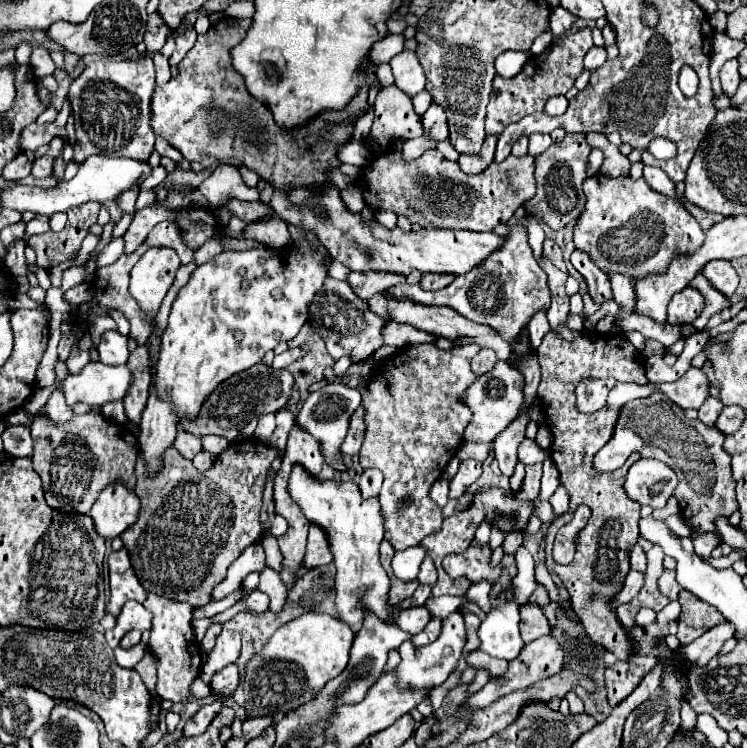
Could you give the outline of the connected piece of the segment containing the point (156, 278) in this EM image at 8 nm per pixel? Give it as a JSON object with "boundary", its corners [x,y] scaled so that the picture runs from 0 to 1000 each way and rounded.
{"boundary":[[[198,333],[174,362],[174,392],[190,416],[209,421],[222,397],[241,346],[233,333]]]}

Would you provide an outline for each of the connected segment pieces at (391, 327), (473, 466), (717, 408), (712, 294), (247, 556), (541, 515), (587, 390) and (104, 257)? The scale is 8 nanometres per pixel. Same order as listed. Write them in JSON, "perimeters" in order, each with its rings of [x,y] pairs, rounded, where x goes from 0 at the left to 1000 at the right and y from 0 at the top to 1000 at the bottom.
{"perimeters":[[[[527,429],[517,432],[511,451],[514,451],[514,461],[530,461],[530,464],[554,461],[554,459],[581,459],[584,456],[581,448],[552,440],[549,434],[533,434]]],[[[624,616],[616,619],[616,627],[610,632],[610,638],[602,646],[602,664],[616,664],[645,632],[645,622],[640,616]]],[[[950,528],[950,533],[945,533],[945,539],[940,539],[940,544],[934,547],[934,560],[937,560],[940,566],[945,566],[945,568],[953,571],[953,568],[959,566],[959,560],[961,560],[967,544],[969,544],[967,536]]],[[[934,365],[934,368],[924,376],[924,384],[934,386],[934,389],[940,392],[942,402],[945,402],[945,410],[942,410],[940,421],[926,432],[929,439],[937,443],[945,437],[948,426],[950,426],[956,418],[964,418],[967,413],[977,410],[977,402],[975,402],[975,397],[969,397],[967,392],[961,392],[961,389],[959,389],[948,376],[945,376],[945,370],[942,370],[940,365]]],[[[348,726],[335,729],[335,731],[313,750],[313,755],[308,758],[303,774],[286,787],[286,803],[300,801],[305,793],[311,793],[316,785],[321,785],[321,782],[324,782],[324,774],[327,774],[335,763],[348,766],[351,761],[353,761],[353,734],[351,734]]],[[[718,667],[715,670],[715,680],[712,680],[712,686],[718,686],[720,689],[720,694],[726,697],[726,699],[739,699],[742,697],[742,686],[739,686],[739,675],[734,672],[734,670],[723,670],[723,667]]],[[[779,507],[771,517],[771,531],[774,531],[774,547],[779,552],[795,552],[811,541],[814,525],[822,517],[822,507]]],[[[163,317],[150,320],[150,322],[142,328],[142,333],[129,341],[129,354],[131,354],[131,357],[142,357],[142,354],[153,352],[153,349],[163,341],[163,336],[166,336],[166,320],[163,320]]]]}

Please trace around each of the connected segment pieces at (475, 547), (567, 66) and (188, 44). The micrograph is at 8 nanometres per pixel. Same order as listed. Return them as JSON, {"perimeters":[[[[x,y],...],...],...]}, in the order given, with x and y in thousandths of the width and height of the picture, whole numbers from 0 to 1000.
{"perimeters":[[[[635,721],[635,726],[621,739],[597,742],[597,747],[592,750],[592,758],[602,771],[608,774],[624,771],[632,782],[643,777],[653,777],[656,782],[661,782],[672,766],[680,766],[683,771],[693,766],[688,742],[675,739],[672,750],[664,758],[656,758],[656,747],[659,747],[656,729],[653,726],[643,729],[640,721]]],[[[790,36],[774,39],[771,44],[755,47],[742,52],[731,68],[726,68],[723,74],[712,74],[704,84],[704,90],[683,106],[675,106],[669,100],[661,103],[661,119],[656,124],[656,138],[653,138],[653,154],[651,154],[651,178],[653,180],[669,180],[675,175],[677,167],[691,164],[693,159],[726,148],[731,135],[739,127],[758,127],[766,116],[771,103],[779,98],[782,92],[782,74],[787,71],[787,66],[793,63],[793,47],[790,47]]],[[[249,33],[246,41],[236,49],[236,66],[233,66],[230,76],[228,76],[230,87],[238,87],[249,76],[249,71],[257,66],[260,55],[262,55],[262,41],[260,41],[257,33]]]]}

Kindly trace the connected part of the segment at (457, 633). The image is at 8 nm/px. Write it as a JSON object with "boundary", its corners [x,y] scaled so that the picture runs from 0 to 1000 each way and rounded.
{"boundary":[[[613,817],[594,828],[589,852],[581,860],[576,860],[573,865],[552,865],[549,857],[541,857],[533,865],[538,884],[527,894],[527,900],[533,902],[533,921],[557,924],[557,921],[581,921],[581,918],[592,916],[600,908],[600,902],[613,892],[613,881],[618,876],[621,860],[624,860],[624,841],[621,841],[621,828]]]}

